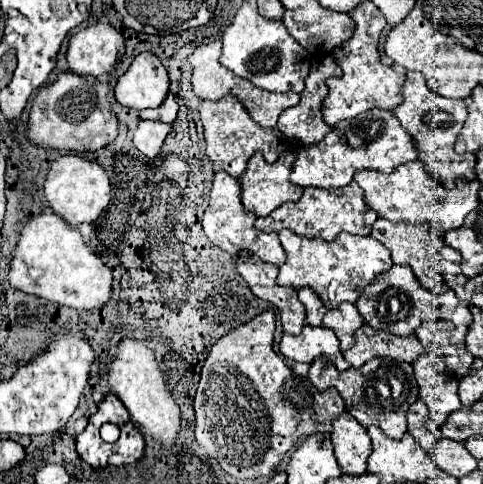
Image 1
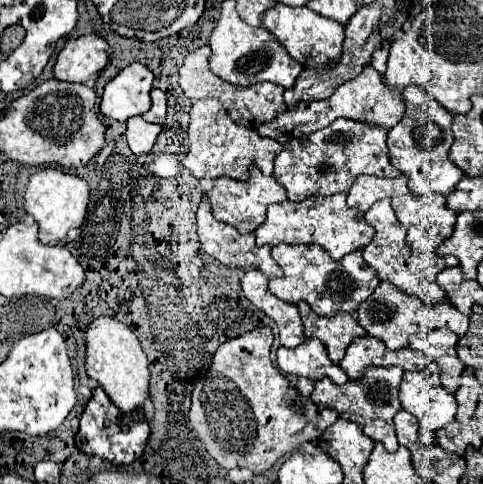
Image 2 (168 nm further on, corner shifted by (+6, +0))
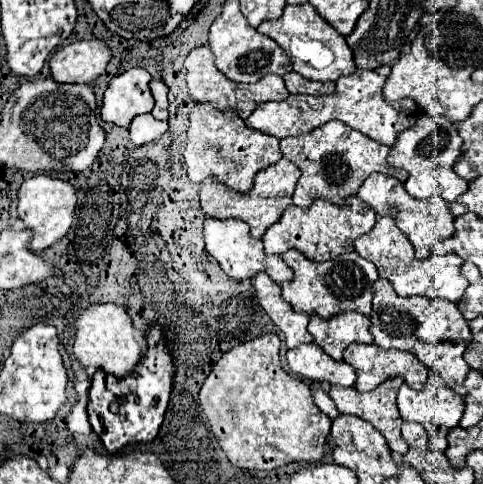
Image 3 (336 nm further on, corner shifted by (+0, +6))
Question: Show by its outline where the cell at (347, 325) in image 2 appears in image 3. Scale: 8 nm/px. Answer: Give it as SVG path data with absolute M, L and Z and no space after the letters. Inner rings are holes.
M343 312L331 320L311 316L309 332L315 338L315 344L319 344L319 348L337 362L343 360L343 350L349 344L373 344L373 336L369 332L369 318L359 312Z

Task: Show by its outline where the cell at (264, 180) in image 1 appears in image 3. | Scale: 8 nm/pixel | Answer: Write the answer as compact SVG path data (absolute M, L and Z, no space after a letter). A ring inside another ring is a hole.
M281 158L271 168L261 170L255 176L255 184L249 190L249 194L243 194L243 196L239 192L233 192L233 190L225 188L223 184L219 184L213 178L207 178L205 182L201 182L201 190L199 190L201 212L203 212L203 216L217 218L217 220L239 218L239 220L243 220L243 222L247 222L251 226L251 236L253 238L263 238L265 230L269 226L273 226L283 216L287 206L291 206L291 194L295 190L295 184L297 184L299 176L301 176L299 168L291 160Z

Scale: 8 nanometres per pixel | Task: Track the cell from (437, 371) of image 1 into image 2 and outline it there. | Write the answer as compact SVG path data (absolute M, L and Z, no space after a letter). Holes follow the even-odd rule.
M429 362L429 366L425 370L419 370L419 372L405 372L403 382L401 382L401 390L399 390L399 398L401 398L403 408L419 420L419 440L425 446L435 444L437 430L447 426L449 422L453 422L455 410L457 410L455 396L449 394L439 382L439 372L441 370L439 370L437 362Z

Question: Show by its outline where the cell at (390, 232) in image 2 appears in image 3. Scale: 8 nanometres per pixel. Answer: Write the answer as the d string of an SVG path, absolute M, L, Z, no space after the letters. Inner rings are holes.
M383 216L377 224L363 236L355 240L355 252L371 260L377 266L381 278L387 278L399 296L427 296L427 298L445 298L449 302L459 302L467 288L467 278L461 274L463 260L455 254L437 256L429 260L417 260L411 242L395 226L391 216Z

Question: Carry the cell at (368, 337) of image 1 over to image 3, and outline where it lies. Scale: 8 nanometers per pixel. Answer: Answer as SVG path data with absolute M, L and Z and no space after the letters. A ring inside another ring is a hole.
M351 344L347 346L345 354L343 354L343 360L347 364L351 364L357 372L357 380L355 380L355 388L359 392L367 392L371 388L377 388L381 382L389 380L389 378L397 378L401 376L405 380L405 384L409 384L411 388L423 388L427 376L429 376L429 370L427 366L423 366L415 354L411 352L401 352L401 350L381 350L379 346L375 344Z

